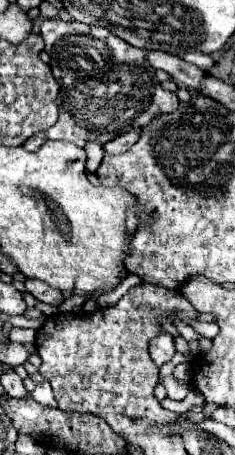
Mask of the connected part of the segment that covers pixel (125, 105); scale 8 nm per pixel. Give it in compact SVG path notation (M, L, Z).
M46 19L40 27L40 35L46 43L44 51L50 55L52 73L60 85L60 117L56 121L56 135L48 135L48 139L70 141L78 147L84 147L88 141L94 143L108 143L110 139L124 135L132 129L144 129L154 117L162 113L170 113L178 109L178 97L170 91L164 91L160 81L156 79L156 69L150 67L146 49L136 49L124 43L120 37L112 35L104 27L86 25L76 21L62 21L62 19Z

